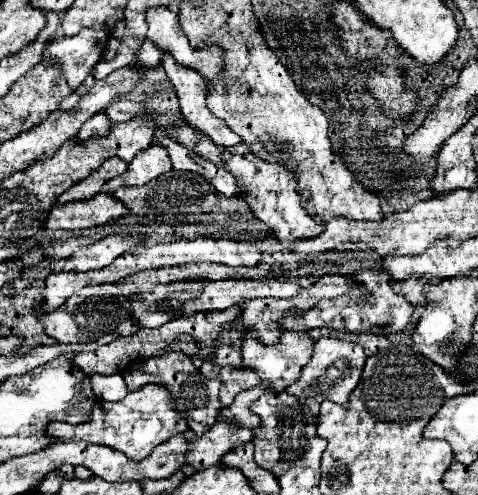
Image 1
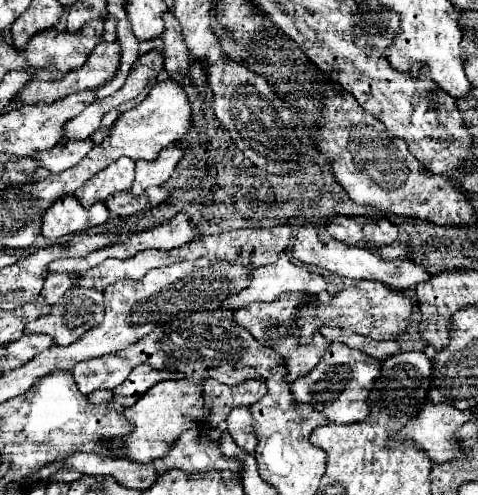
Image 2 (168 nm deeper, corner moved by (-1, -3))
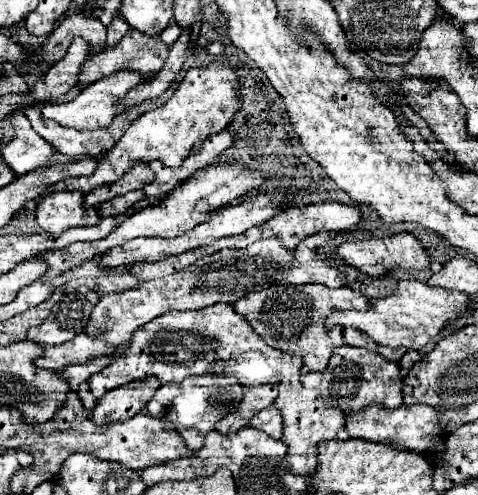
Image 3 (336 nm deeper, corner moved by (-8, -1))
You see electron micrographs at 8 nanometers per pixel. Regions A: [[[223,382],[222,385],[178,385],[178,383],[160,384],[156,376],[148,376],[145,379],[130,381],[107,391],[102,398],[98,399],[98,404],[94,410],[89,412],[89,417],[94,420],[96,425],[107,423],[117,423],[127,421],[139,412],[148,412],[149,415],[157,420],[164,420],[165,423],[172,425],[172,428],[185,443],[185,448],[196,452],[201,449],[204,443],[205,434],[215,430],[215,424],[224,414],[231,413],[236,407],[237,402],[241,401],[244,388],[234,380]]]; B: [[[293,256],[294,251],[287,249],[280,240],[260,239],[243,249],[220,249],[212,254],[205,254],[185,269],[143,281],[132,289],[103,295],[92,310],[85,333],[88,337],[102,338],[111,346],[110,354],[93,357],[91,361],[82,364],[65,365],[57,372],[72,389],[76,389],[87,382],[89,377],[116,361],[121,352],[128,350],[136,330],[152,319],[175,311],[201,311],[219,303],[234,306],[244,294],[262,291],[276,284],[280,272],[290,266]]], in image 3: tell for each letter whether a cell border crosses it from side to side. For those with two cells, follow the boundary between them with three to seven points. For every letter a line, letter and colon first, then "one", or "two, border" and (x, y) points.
A: two, border (161, 384), (145, 404), (144, 410)
B: one

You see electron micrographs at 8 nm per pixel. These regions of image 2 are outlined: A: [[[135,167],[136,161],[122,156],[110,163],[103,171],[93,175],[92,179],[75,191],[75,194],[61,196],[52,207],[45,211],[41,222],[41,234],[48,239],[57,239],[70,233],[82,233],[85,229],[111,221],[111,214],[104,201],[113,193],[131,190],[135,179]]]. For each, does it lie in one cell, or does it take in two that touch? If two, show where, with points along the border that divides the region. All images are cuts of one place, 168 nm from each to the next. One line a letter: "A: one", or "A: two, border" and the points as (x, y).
A: two, border (74, 194), (73, 196), (85, 207), (89, 207), (94, 202), (103, 202)

